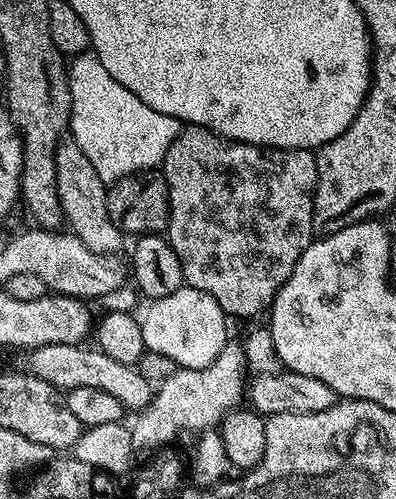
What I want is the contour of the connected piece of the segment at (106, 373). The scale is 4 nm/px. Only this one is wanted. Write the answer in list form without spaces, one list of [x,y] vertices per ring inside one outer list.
[[[88,344],[40,346],[27,355],[27,369],[35,378],[46,380],[61,392],[74,388],[102,388],[102,392],[110,392],[110,396],[114,396],[122,403],[128,412],[142,411],[152,403],[154,386],[151,386],[142,375],[136,374],[138,372],[136,366],[118,364],[118,360],[110,360],[110,356],[106,356],[100,349],[89,346]]]

